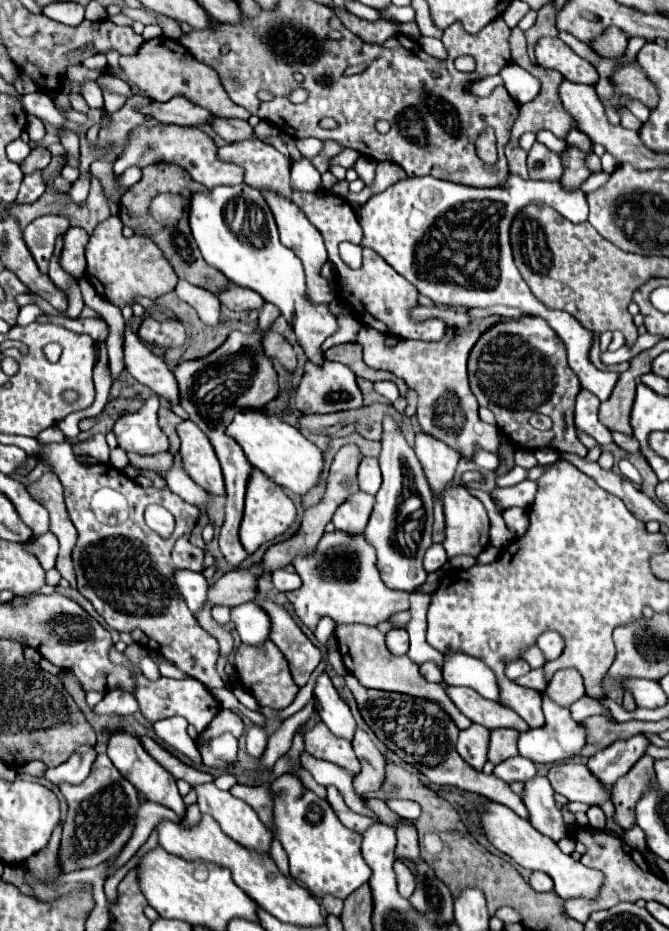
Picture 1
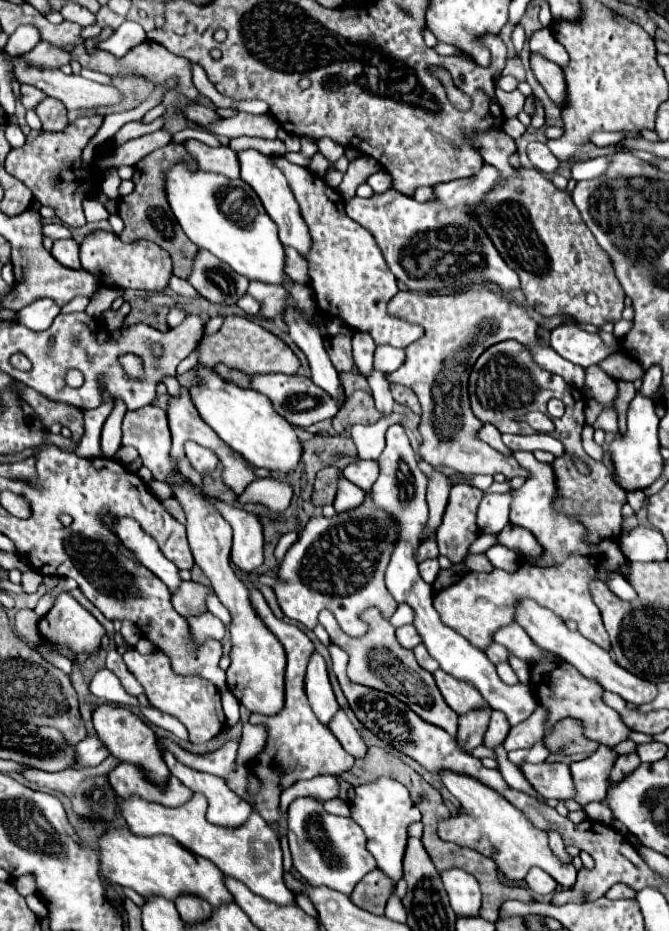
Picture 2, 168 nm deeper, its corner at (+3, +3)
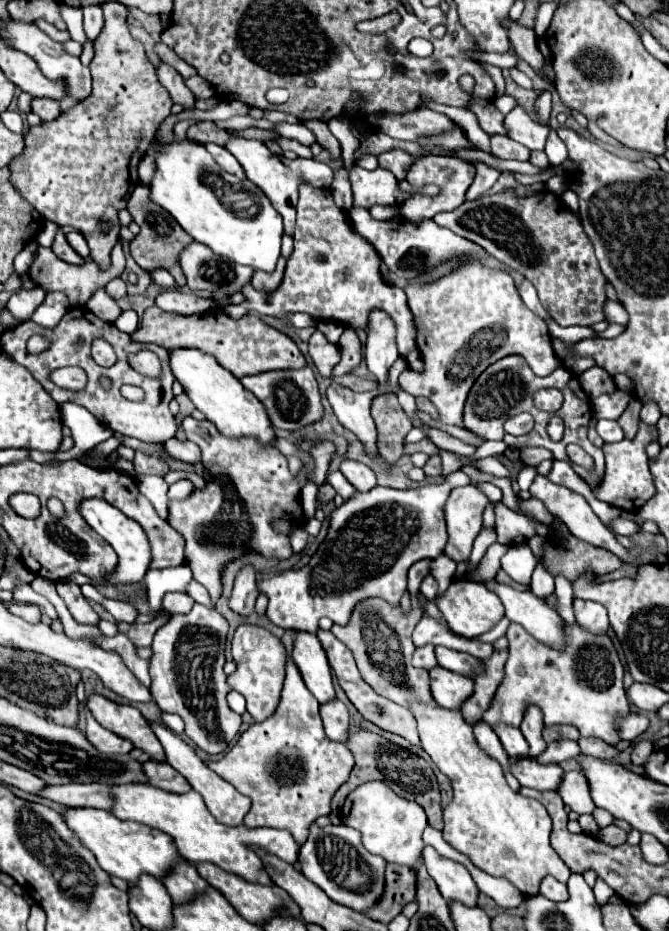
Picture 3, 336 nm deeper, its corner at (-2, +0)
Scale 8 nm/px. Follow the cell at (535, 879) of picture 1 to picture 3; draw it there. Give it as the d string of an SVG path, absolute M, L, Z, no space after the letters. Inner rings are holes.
M543 877L539 885L539 893L551 901L565 901L569 897L565 883L559 883L553 877Z

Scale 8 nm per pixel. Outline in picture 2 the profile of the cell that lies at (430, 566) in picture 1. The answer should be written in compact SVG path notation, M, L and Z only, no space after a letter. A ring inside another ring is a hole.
M424 560L424 562L418 566L418 570L420 570L420 576L422 576L424 582L434 584L440 566L438 566L438 560Z

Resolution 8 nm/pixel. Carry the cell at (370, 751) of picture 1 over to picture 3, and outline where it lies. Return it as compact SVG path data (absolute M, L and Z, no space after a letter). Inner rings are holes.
M341 701L321 705L321 719L325 727L325 735L333 741L347 741L349 739L349 711Z

